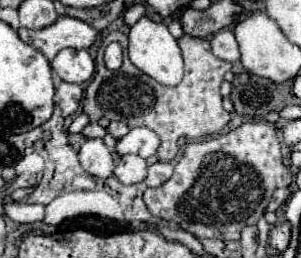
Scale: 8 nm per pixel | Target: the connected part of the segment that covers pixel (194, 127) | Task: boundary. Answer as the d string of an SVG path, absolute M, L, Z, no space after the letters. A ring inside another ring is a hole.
M110 32L106 38L102 38L96 54L96 72L86 86L84 92L84 102L82 110L88 114L90 122L98 122L100 118L108 120L120 120L126 122L128 126L146 126L154 130L160 138L160 148L158 148L158 160L170 162L178 154L178 140L180 138L190 138L198 140L202 136L218 134L228 122L230 114L222 108L222 96L220 96L220 84L224 80L224 74L230 70L230 64L216 58L210 52L208 40L194 38L184 34L178 40L178 46L184 56L184 66L186 74L184 80L170 88L162 86L156 80L152 80L148 74L140 72L126 56L128 52L128 38L122 32ZM110 42L118 42L124 52L124 64L120 70L112 72L104 66L104 48Z

